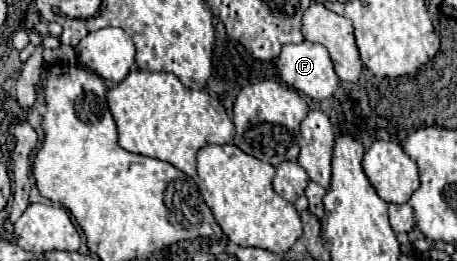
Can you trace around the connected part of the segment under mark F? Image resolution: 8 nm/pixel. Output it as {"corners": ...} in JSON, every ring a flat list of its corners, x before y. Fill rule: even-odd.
{"corners":[[303,41,303,43,297,43,297,45,293,45,293,43,285,45,281,49,281,55,277,57,277,71,279,71,281,79,289,87,309,95,311,99,319,99,319,101,321,99,329,99,337,91,337,87,339,87,339,77,333,71,333,63,329,59,329,53,319,43]]}

